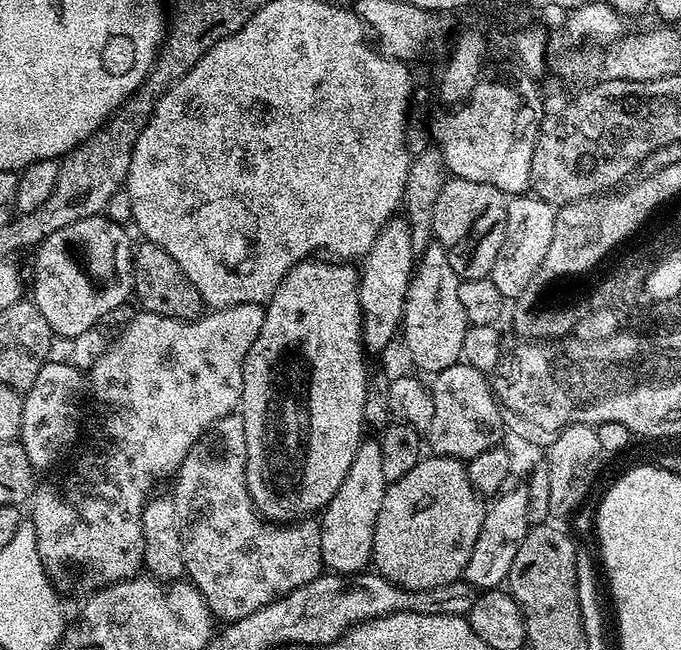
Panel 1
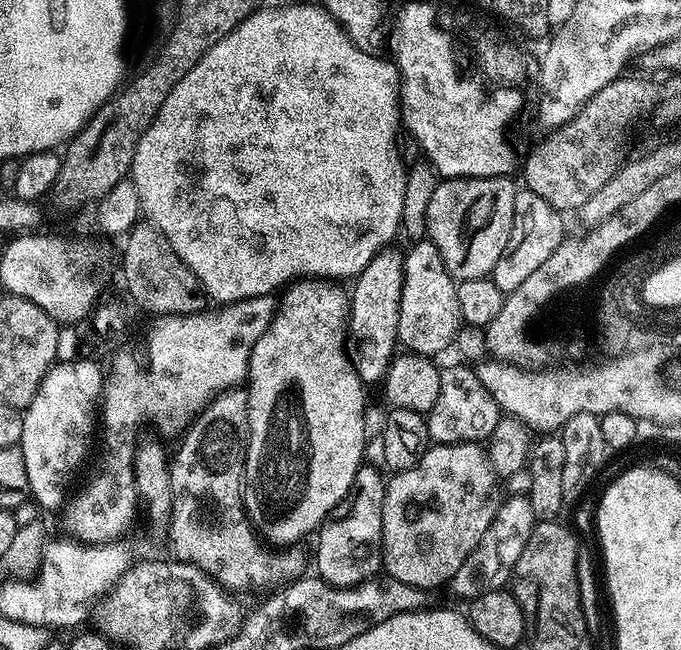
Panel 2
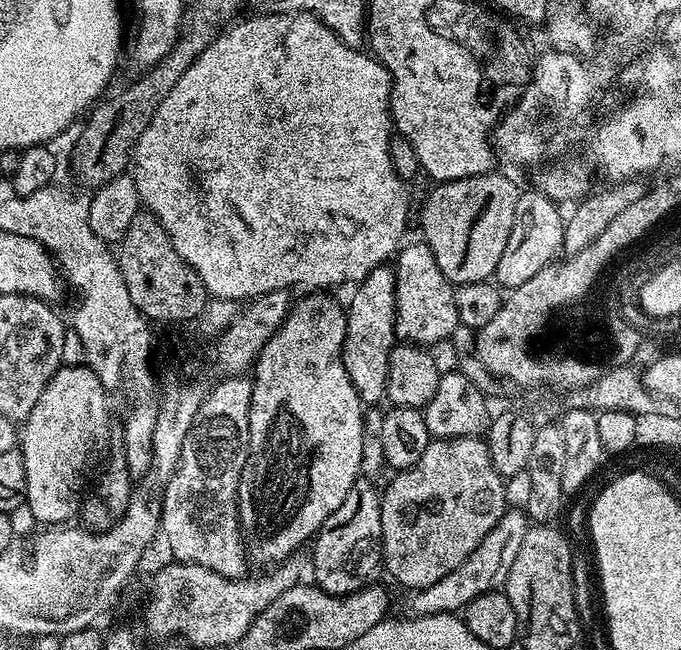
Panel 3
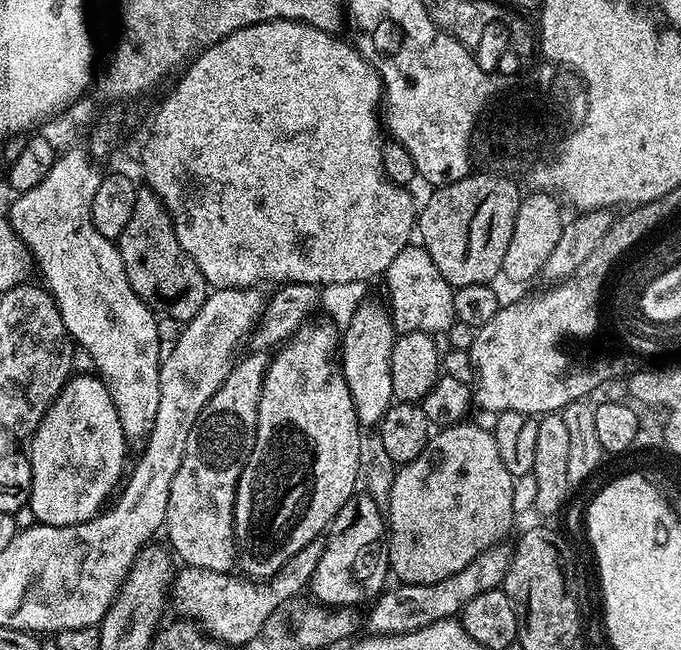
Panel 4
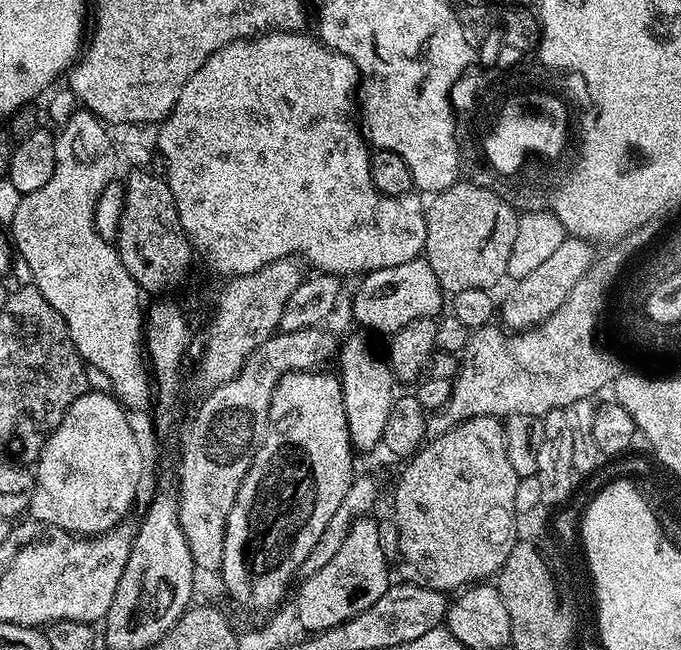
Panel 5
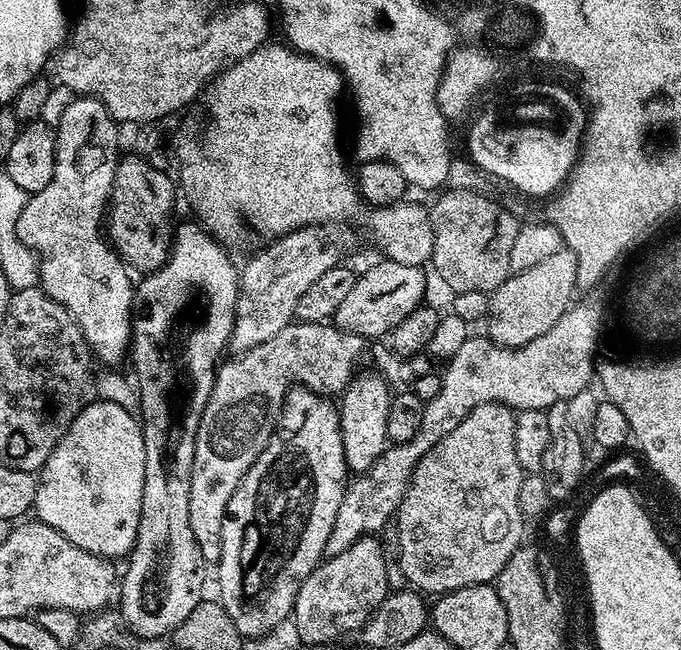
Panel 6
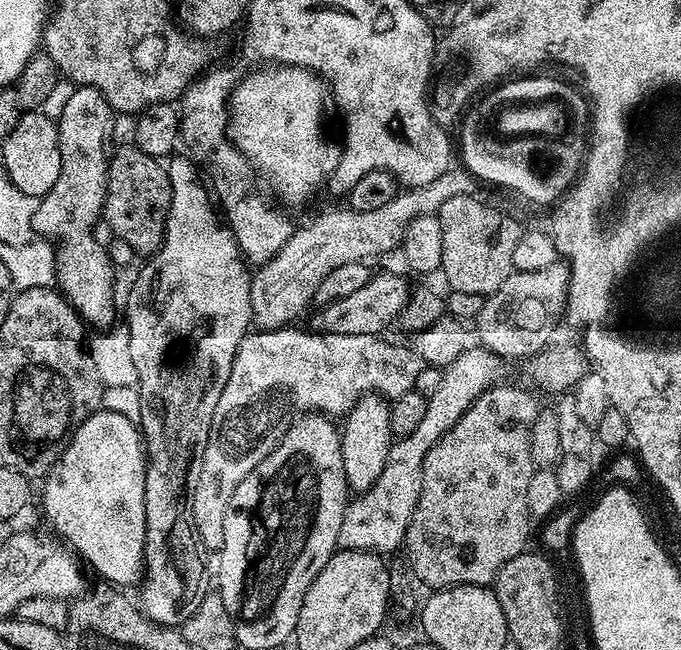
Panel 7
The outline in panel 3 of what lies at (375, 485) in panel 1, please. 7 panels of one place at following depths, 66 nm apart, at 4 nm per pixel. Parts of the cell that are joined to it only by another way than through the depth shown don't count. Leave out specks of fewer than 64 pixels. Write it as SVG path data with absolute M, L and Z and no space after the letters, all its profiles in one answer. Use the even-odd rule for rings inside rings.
M361 478L342 498L342 506L322 522L320 531L314 537L314 543L310 551L310 576L314 581L315 587L321 588L323 592L328 592L331 596L345 596L351 592L360 592L369 587L376 576L376 571L382 568L382 549L380 539L382 538L382 514L380 513L381 493L375 488L367 478Z

